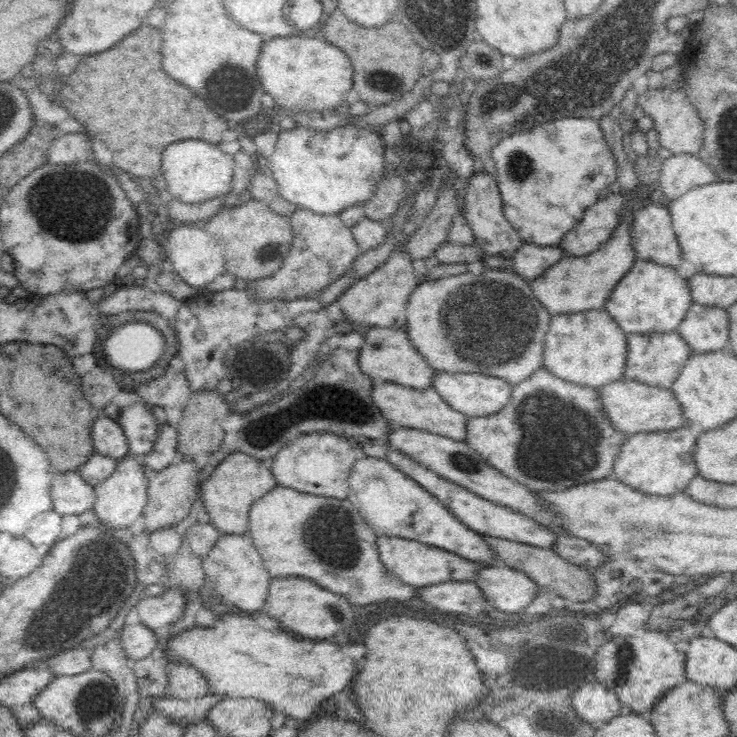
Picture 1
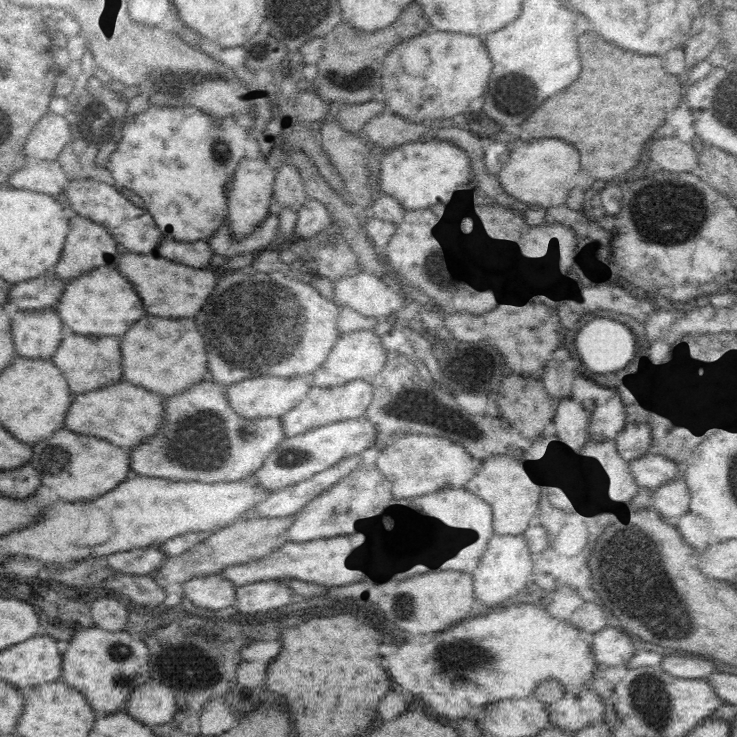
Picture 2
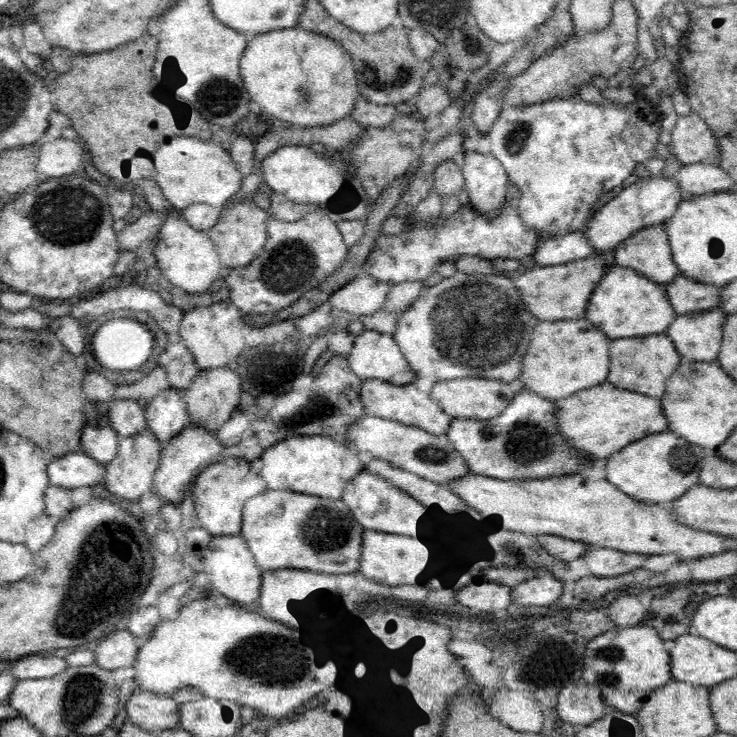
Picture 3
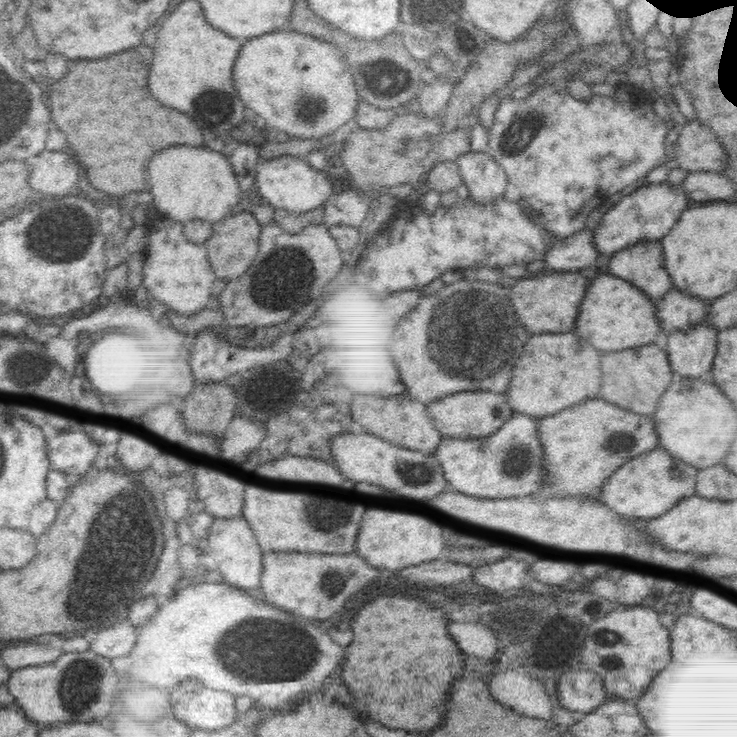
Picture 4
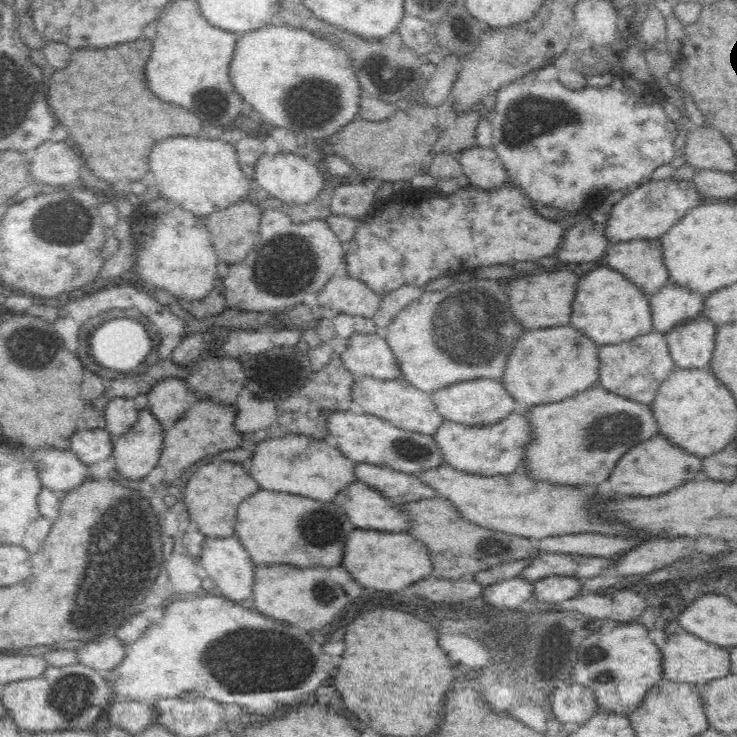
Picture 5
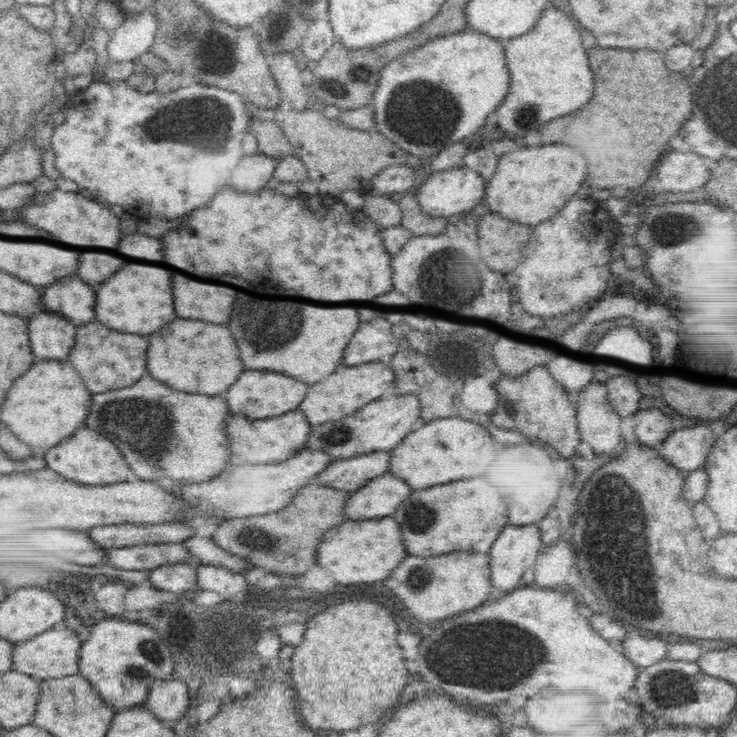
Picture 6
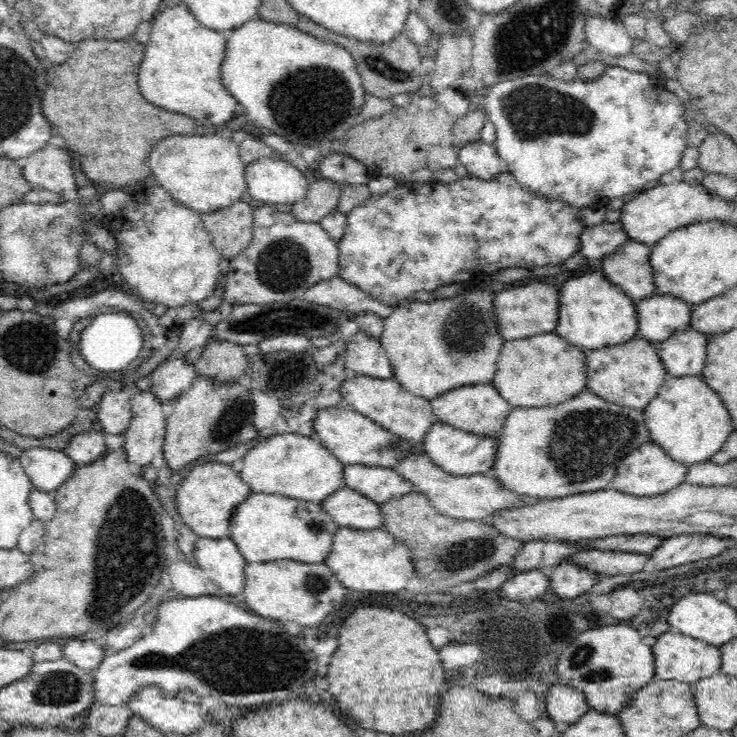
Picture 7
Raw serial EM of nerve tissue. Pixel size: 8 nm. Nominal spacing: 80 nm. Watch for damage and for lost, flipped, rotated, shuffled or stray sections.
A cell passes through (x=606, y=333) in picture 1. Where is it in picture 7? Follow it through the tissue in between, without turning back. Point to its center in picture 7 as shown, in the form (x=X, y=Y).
(x=543, y=370)

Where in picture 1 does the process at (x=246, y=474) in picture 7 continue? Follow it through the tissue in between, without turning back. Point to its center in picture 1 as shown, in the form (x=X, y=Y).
(x=320, y=464)

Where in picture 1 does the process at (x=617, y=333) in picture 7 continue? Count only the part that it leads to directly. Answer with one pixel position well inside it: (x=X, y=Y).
(x=650, y=299)

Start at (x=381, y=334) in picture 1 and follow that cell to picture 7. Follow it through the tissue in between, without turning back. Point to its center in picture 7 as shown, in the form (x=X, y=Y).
(x=365, y=356)

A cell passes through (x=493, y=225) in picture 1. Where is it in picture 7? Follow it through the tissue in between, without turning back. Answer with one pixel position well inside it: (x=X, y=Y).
(x=481, y=158)

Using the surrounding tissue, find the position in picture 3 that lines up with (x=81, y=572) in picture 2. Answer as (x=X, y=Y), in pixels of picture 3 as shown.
(x=655, y=572)

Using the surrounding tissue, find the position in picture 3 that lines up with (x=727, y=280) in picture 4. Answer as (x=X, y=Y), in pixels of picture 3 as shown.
(x=730, y=271)

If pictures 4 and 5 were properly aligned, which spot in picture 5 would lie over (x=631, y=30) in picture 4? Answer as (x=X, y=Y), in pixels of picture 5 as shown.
(x=632, y=27)

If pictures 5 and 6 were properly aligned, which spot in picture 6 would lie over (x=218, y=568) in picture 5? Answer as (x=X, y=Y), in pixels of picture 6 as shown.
(x=520, y=558)

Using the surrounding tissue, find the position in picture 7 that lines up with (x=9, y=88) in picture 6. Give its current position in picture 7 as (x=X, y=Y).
(x=725, y=79)

